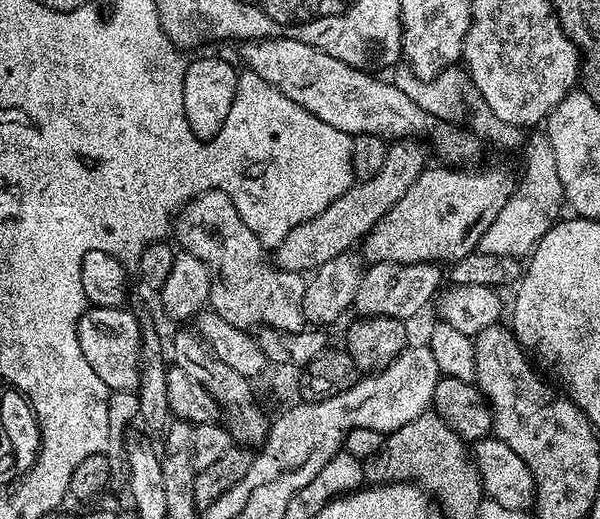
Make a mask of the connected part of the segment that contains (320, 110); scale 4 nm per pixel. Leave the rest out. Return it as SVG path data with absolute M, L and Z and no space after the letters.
M270 37L262 41L246 41L239 46L240 57L257 73L261 78L259 79L263 84L273 85L273 87L281 93L286 99L290 99L296 105L301 105L304 110L310 115L314 115L318 119L322 119L322 123L330 123L330 127L338 127L338 131L349 134L352 137L357 137L358 135L378 135L383 141L389 143L393 141L402 141L405 139L425 139L424 137L429 137L432 140L432 149L441 157L443 164L448 167L464 167L469 163L476 163L481 160L480 157L480 145L482 145L481 138L477 137L475 132L471 128L465 127L465 129L459 129L455 125L455 120L445 119L443 116L437 115L435 112L429 111L425 106L420 105L414 99L410 99L410 95L403 89L399 84L393 83L391 85L388 81L379 81L379 76L373 75L371 72L365 71L363 69L356 69L350 63L342 63L342 59L334 59L334 55L326 55L326 51L322 51L318 47L313 45L307 45L301 41L295 41L289 37Z

